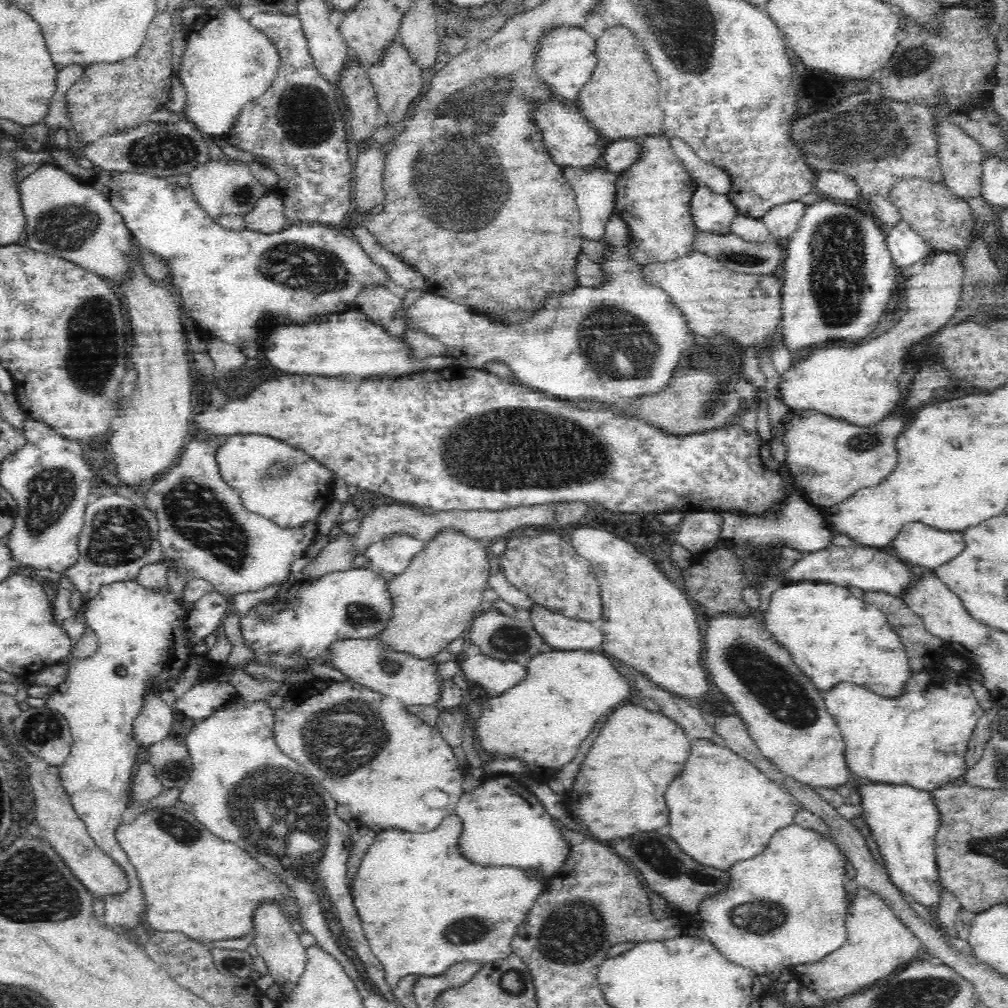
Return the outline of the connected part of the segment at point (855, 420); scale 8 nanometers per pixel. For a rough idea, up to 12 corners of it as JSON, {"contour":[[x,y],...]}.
{"contour":[[931,254],[907,313],[858,348],[797,358],[782,401],[864,428],[904,402],[910,348],[956,314],[964,267]]}

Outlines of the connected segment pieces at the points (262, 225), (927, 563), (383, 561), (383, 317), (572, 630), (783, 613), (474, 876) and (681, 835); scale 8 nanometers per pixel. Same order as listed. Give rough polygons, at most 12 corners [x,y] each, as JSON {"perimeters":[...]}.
{"perimeters":[[[270,187],[243,217],[247,229],[272,234],[289,224]],[[904,525],[892,542],[915,569],[942,566],[965,547],[961,532]],[[406,533],[373,542],[371,568],[399,575],[427,543]],[[385,284],[362,287],[355,310],[388,328],[403,298]],[[534,603],[536,631],[558,651],[599,650],[599,624]],[[848,587],[776,590],[764,628],[820,690],[884,698],[911,659],[886,613]],[[386,829],[352,896],[389,989],[511,953],[549,880]],[[694,739],[666,790],[670,838],[728,871],[804,807]]]}

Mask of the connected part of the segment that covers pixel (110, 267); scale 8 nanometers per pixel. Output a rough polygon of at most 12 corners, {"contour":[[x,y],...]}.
{"contour":[[56,165],[17,184],[26,244],[115,280],[134,237]]}

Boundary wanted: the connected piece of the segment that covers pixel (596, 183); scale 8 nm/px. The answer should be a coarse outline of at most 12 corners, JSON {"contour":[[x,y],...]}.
{"contour":[[563,168],[583,238],[602,241],[617,175]]}

